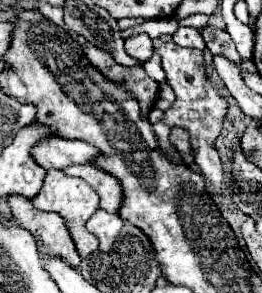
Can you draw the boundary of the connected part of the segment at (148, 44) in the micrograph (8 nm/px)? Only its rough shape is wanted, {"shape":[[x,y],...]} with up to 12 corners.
{"shape":[[135,34],[125,40],[129,56],[145,62],[153,52],[147,34]]}

